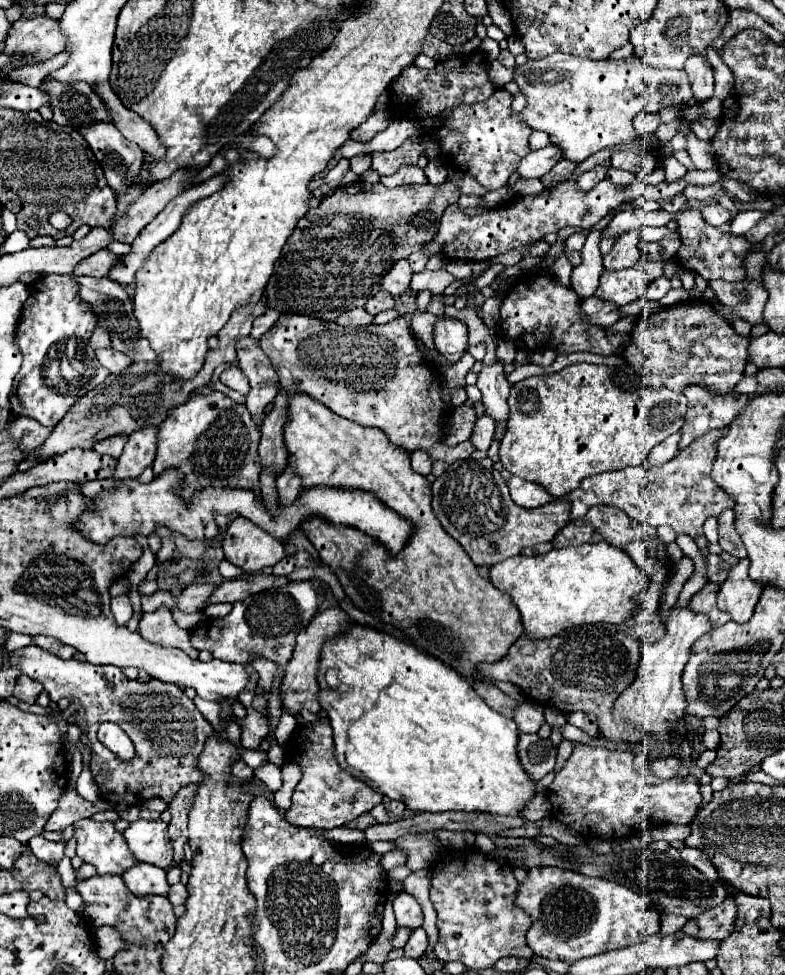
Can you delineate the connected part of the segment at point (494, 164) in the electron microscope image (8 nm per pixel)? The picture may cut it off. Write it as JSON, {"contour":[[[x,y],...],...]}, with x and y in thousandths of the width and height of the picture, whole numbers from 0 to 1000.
{"contour":[[[633,92],[623,103],[610,107],[587,107],[578,110],[566,126],[534,142],[521,142],[513,150],[501,156],[475,156],[473,172],[485,181],[501,178],[508,170],[531,168],[534,160],[541,158],[546,164],[557,160],[572,160],[585,174],[597,176],[620,195],[633,195],[646,191],[648,181],[659,174],[664,162],[676,156],[674,152],[676,131],[659,123],[659,115],[651,113],[651,96],[646,92]]]}

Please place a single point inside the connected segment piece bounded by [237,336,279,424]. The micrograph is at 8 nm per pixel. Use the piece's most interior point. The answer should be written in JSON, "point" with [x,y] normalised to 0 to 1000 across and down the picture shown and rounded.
{"point":[320,368]}

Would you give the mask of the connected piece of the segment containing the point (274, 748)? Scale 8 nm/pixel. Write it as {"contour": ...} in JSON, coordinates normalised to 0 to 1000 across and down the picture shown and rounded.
{"contour":[[[343,757],[345,759],[345,767],[343,767],[343,771],[340,771],[340,777],[343,777],[343,782],[345,784],[350,784],[350,786],[361,786],[361,777],[363,777],[363,773],[361,773],[361,769],[358,769],[358,765],[353,763],[353,759],[350,757]]]}

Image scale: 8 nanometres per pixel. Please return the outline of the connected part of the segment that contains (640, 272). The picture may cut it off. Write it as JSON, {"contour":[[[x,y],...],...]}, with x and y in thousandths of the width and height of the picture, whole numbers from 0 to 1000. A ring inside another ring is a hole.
{"contour":[[[814,265],[806,275],[768,279],[758,304],[783,310],[786,314],[796,314],[822,304],[824,291],[839,283],[845,283],[845,273],[839,269],[824,269]]]}

